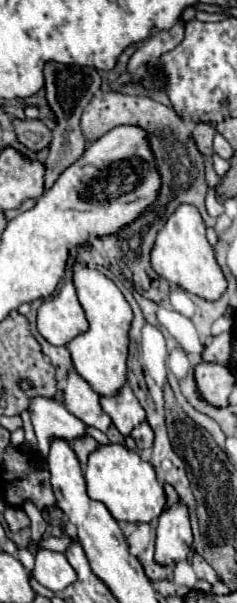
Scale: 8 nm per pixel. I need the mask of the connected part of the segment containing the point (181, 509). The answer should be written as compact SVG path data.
M177 501L177 505L171 505L159 517L155 561L177 563L187 557L191 543L193 543L193 535L189 523L189 509L183 501Z

